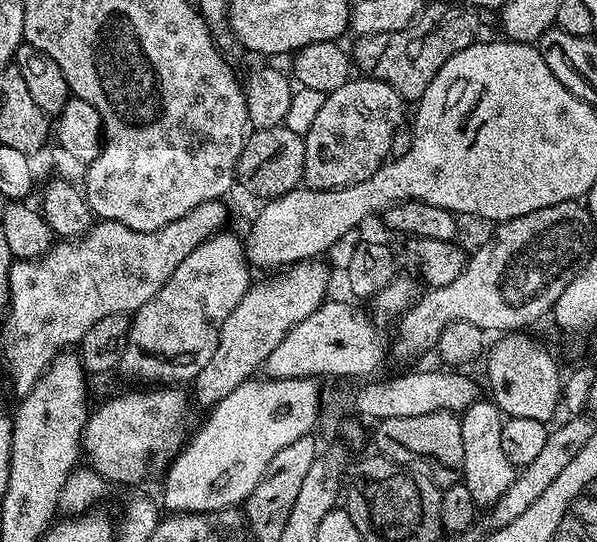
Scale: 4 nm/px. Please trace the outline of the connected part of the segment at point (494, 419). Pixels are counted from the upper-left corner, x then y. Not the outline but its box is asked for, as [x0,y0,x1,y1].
[460,398,517,506]

